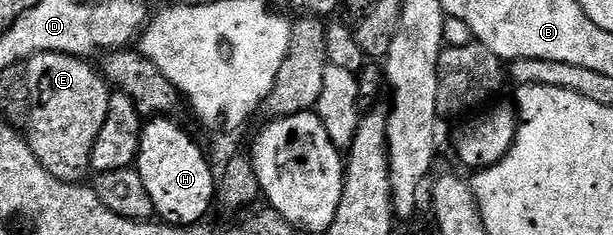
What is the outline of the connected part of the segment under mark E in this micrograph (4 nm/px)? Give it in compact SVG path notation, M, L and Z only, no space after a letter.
M59 52L36 54L24 64L25 77L30 83L30 118L24 135L30 141L30 149L32 154L36 154L40 166L44 166L52 178L60 178L60 182L69 184L83 183L87 179L85 176L91 175L92 146L96 146L96 138L100 138L100 130L104 127L104 118L108 118L112 89L103 80L101 71L90 64L93 63L89 59Z

